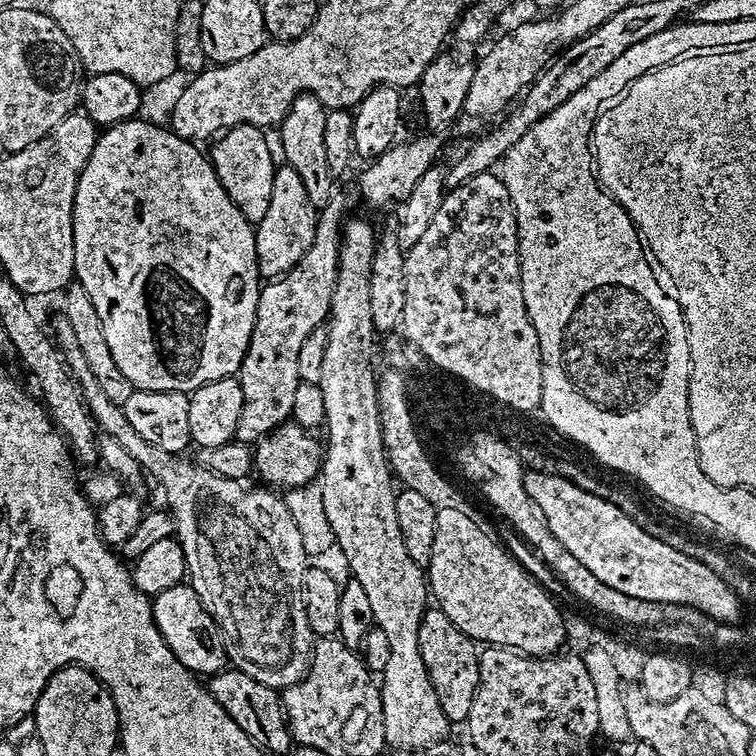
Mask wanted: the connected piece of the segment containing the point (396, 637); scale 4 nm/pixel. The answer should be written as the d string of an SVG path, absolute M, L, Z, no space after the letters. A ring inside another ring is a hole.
M349 215L342 225L340 234L340 261L338 262L338 278L334 286L332 295L332 305L328 311L326 321L326 354L322 357L322 378L320 379L320 389L322 390L322 402L326 402L326 414L324 415L324 424L328 428L328 444L326 440L326 451L322 456L322 463L318 473L318 485L322 494L323 519L328 520L332 539L335 547L344 555L344 560L348 563L351 579L362 582L362 587L370 598L370 610L375 627L380 628L386 634L386 642L390 644L389 657L386 658L386 666L382 675L379 677L380 697L382 698L382 714L384 715L384 725L386 726L386 745L391 748L420 748L423 744L428 744L431 740L440 740L447 734L450 728L450 722L442 710L442 705L438 702L438 694L434 694L434 686L430 682L430 674L426 670L426 662L422 662L422 650L418 650L418 626L422 622L426 609L430 604L430 589L428 587L428 577L425 569L406 550L406 542L402 540L402 530L398 526L398 510L396 509L397 485L394 483L392 470L388 464L387 454L384 452L382 426L379 424L379 403L378 390L374 380L374 371L370 370L370 357L374 352L373 339L378 335L374 326L374 318L370 314L370 270L374 262L374 250L378 239L377 229L372 229L372 224L368 220L363 220L360 216Z

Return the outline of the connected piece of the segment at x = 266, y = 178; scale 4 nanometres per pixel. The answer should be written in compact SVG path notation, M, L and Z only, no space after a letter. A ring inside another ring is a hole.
M239 124L215 137L210 159L216 176L222 182L226 194L236 203L238 210L255 226L262 222L270 206L270 189L274 187L277 161L272 161L272 148L263 131L255 124Z

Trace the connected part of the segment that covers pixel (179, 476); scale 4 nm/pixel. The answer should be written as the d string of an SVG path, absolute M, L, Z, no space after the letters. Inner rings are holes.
M56 314L52 326L50 325L50 332L95 425L105 435L117 439L139 462L141 469L160 483L172 514L174 537L181 544L184 555L187 583L198 594L202 606L212 616L223 639L231 645L226 652L231 667L240 668L259 684L269 684L274 689L295 684L308 670L314 647L314 633L306 618L304 568L296 568L298 535L295 520L285 501L280 496L276 497L271 487L261 486L259 483L248 484L243 479L223 476L195 459L187 460L187 455L167 452L162 450L162 446L146 442L146 438L142 438L142 434L138 434L138 430L134 430L134 426L126 422L123 407L110 402L108 395L102 391L102 386L98 386L90 366L86 363L86 357L78 347L74 326L70 326L64 315Z

